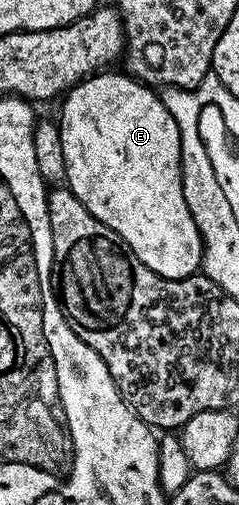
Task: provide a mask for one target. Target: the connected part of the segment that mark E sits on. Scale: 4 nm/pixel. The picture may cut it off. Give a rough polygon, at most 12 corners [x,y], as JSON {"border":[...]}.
{"border":[[102,70],[65,93],[65,183],[148,270],[201,269],[178,124]]}

